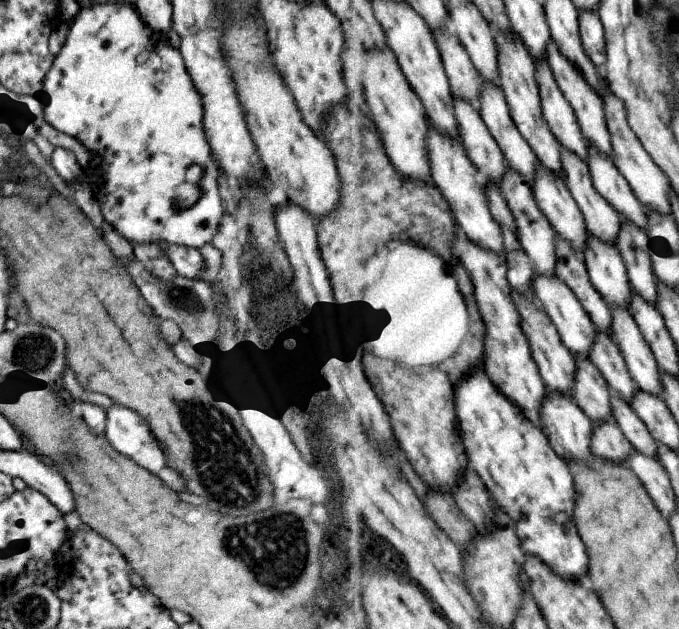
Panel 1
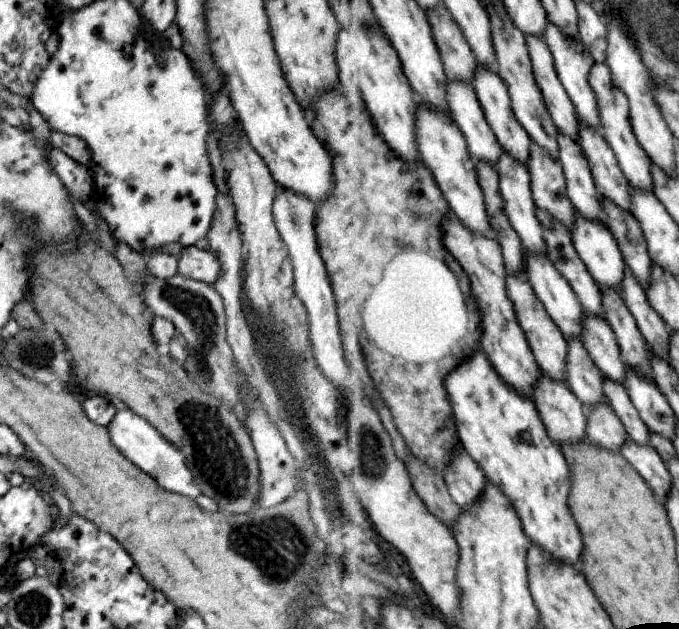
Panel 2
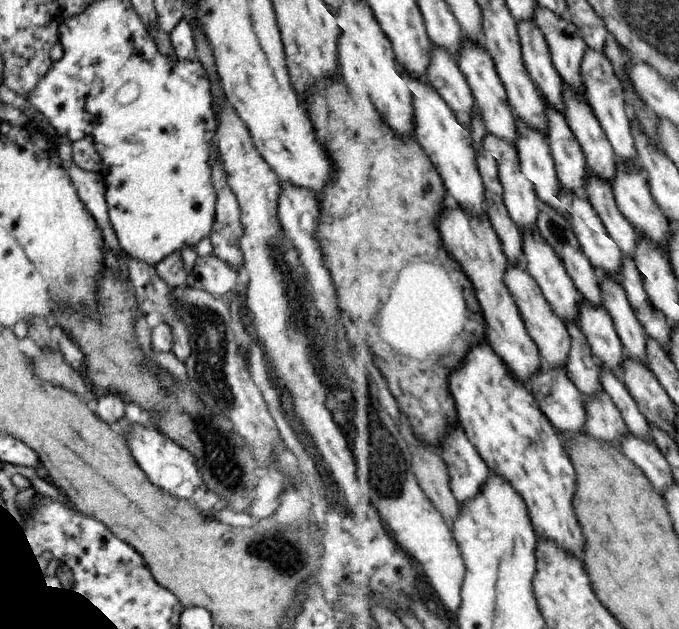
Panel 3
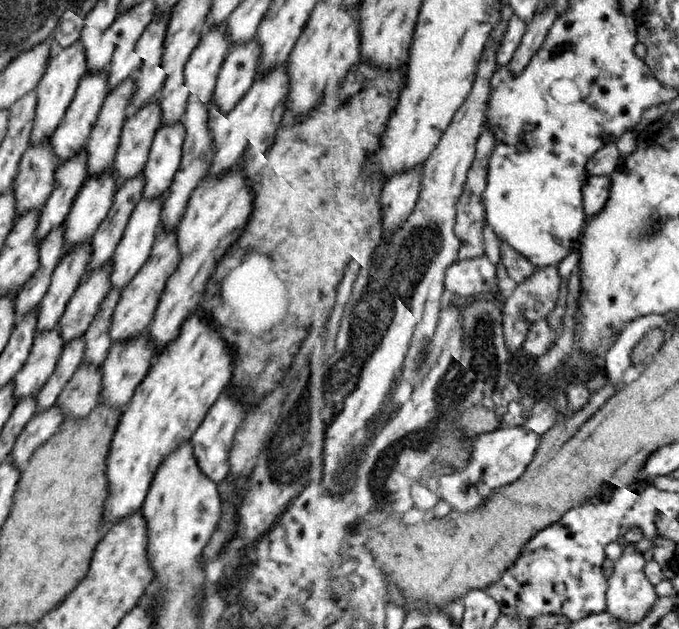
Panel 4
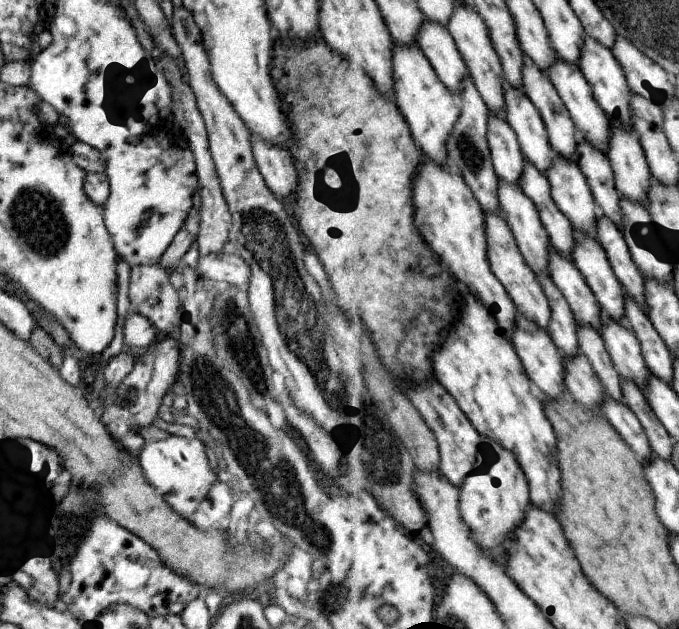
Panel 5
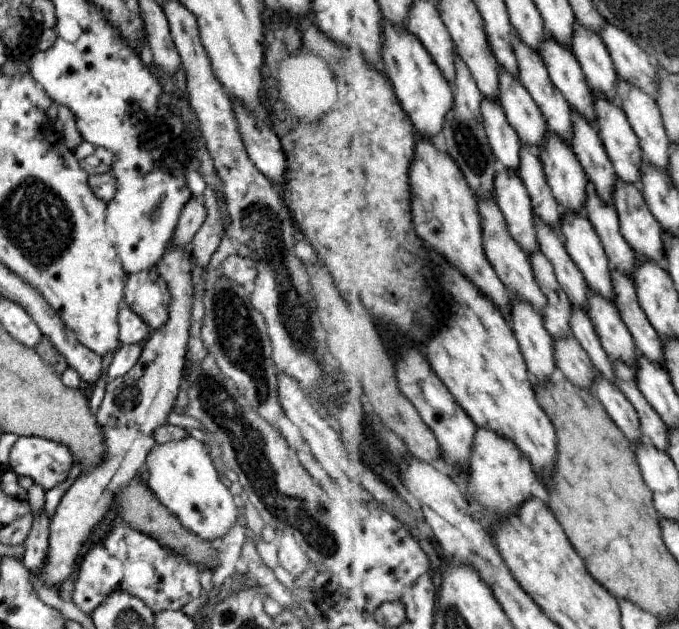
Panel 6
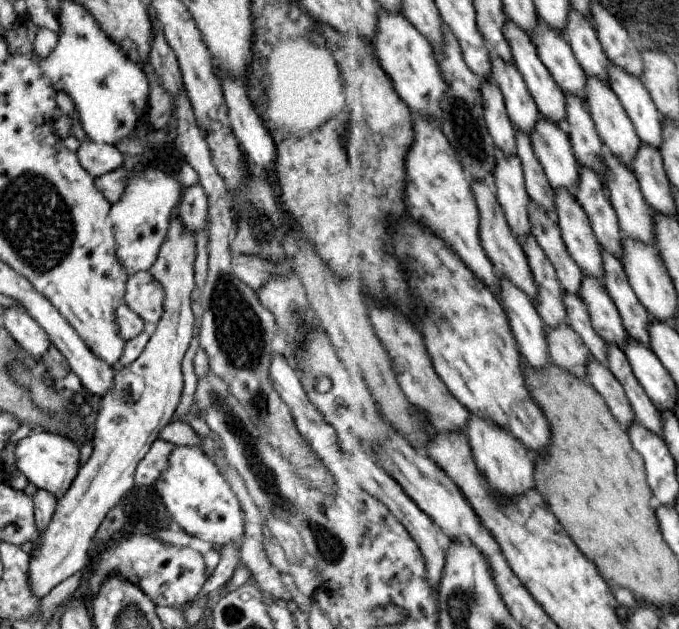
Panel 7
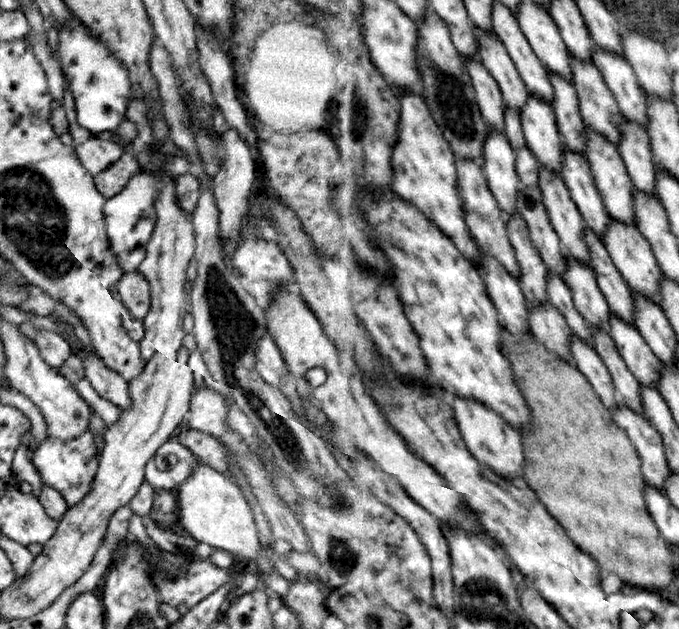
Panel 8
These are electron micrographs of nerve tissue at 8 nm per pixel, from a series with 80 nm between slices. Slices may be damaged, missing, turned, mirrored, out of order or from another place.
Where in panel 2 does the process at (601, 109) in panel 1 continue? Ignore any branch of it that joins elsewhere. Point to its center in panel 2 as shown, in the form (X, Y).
(574, 64)

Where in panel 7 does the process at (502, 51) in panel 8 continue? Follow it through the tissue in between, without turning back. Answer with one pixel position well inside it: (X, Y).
(522, 107)

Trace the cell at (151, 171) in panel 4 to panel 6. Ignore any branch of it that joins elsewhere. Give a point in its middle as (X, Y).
(505, 140)

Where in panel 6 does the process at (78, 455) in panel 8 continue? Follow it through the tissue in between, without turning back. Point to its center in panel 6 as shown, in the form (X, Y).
(47, 463)

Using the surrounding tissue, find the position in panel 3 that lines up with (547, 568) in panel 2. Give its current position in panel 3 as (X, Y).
(554, 574)

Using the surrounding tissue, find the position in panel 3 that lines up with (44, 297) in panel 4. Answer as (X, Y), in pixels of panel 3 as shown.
(633, 310)

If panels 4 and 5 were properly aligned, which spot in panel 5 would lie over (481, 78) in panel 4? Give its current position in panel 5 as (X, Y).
(205, 71)

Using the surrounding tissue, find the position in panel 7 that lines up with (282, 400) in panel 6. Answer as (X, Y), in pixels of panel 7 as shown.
(282, 400)

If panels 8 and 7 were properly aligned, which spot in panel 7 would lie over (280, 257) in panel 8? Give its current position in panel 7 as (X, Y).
(288, 262)

